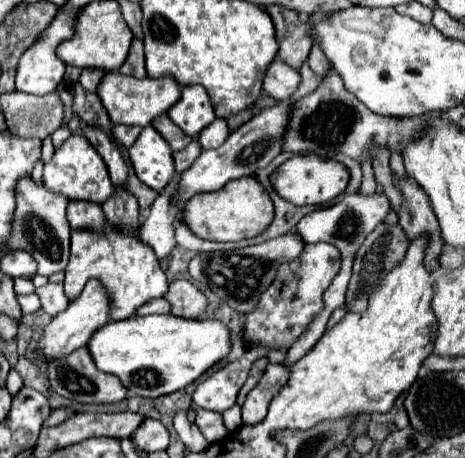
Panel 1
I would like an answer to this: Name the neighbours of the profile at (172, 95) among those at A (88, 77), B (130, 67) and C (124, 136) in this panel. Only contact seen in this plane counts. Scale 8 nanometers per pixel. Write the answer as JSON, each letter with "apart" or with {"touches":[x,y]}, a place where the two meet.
{"A":{"touches":[99,81]},"B":{"touches":[131,75]},"C":{"touches":[128,125]}}

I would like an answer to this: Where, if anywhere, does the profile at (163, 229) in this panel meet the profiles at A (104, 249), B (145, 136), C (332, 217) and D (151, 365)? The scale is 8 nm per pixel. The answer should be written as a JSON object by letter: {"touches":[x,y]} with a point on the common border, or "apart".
{"A":{"touches":[147,247]},"B":{"touches":[167,182]},"C":"apart","D":"apart"}

